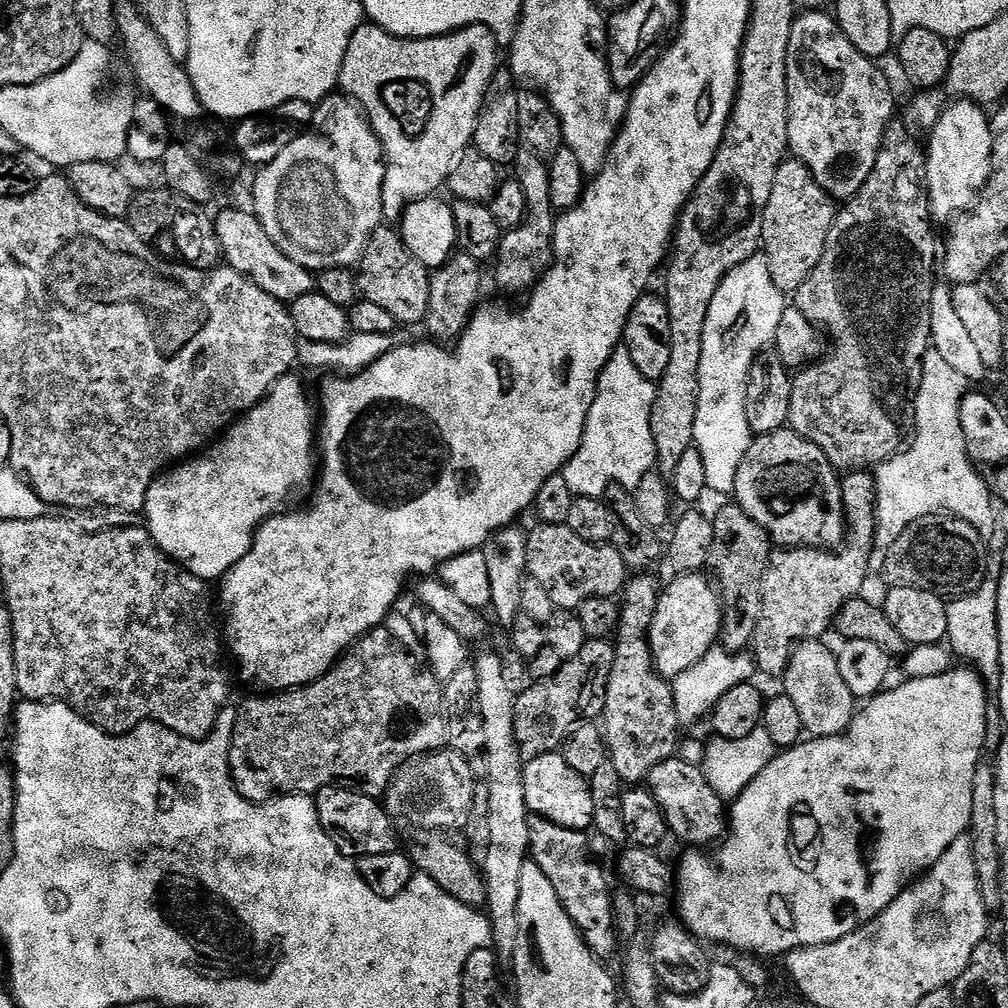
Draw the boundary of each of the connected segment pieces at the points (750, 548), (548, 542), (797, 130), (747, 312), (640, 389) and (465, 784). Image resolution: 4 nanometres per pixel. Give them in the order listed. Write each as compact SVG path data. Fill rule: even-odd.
M729 502L725 508L718 509L716 516L711 517L711 521L714 542L710 546L707 567L712 568L711 575L718 585L720 594L722 622L720 623L719 643L730 653L743 653L751 645L754 630L758 626L758 618L762 614L762 582L768 569L768 559L772 557L774 551L774 544L768 531L758 526L758 522L754 522L754 518L750 518L750 514L746 514L746 510L742 510L735 502Z
M537 523L535 527L533 532L527 533L526 572L546 590L557 609L576 610L587 599L595 596L616 598L624 591L630 569L610 543L586 542L578 538L567 524Z
M804 10L790 30L786 58L788 83L788 147L791 155L810 170L818 186L833 201L847 202L865 191L870 170L884 145L884 134L893 123L892 88L877 61L859 52L842 34L840 25L824 10Z
M757 254L742 262L718 286L706 314L706 330L702 334L702 362L700 363L700 389L698 390L698 410L694 422L694 447L702 454L702 466L706 466L708 492L735 493L738 466L750 450L754 433L747 421L747 402L749 397L749 377L752 375L752 364L757 356L775 341L778 334L778 322L786 307L785 293L774 286L770 278L770 266L763 255Z
M623 346L617 348L600 372L580 449L562 473L573 497L600 498L612 484L633 490L644 475L653 471L656 451L654 434L650 430L650 414L655 397L656 384L638 371L638 366L634 366L634 358L630 358Z
M441 750L439 752L430 752L426 756L417 756L401 764L392 780L388 784L386 793L386 807L393 817L405 820L406 823L412 824L413 829L430 828L433 830L452 830L455 826L463 825L464 818L468 814L468 809L472 806L472 768L467 759L458 752L451 750Z

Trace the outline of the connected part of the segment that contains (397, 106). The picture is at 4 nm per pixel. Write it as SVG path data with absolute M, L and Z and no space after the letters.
M365 22L350 38L346 58L340 67L339 87L343 95L355 101L360 111L367 116L368 123L376 131L376 137L384 148L386 163L382 210L385 221L399 221L413 202L436 196L439 188L443 189L447 185L454 162L473 143L488 83L498 71L496 51L496 35L481 24L459 28L447 36L405 40L403 36L390 35L377 24Z

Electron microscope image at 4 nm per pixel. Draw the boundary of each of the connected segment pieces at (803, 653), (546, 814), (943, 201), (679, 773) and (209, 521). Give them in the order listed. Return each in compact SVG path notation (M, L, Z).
M809 638L797 643L782 676L784 694L794 702L805 731L815 739L839 736L852 724L852 717L856 713L856 697L842 679L835 651L830 650L824 642Z
M559 751L547 752L523 765L525 804L529 813L541 816L558 826L575 832L593 827L594 803L589 781L576 770L572 770Z
M955 99L941 111L938 122L929 133L930 146L927 145L925 157L925 185L929 208L937 223L947 223L969 211L977 203L988 183L989 171L992 168L993 136L989 115L984 112L985 109L972 100Z
M677 755L671 756L669 760L658 762L658 766L650 770L646 787L662 810L669 833L673 837L677 836L682 843L688 844L684 846L715 845L724 839L730 823L726 815L726 800L710 786L701 765L690 765L680 760Z
M289 374L195 459L157 476L148 491L142 516L148 519L146 527L152 540L169 560L175 560L180 567L206 582L219 581L248 552L260 525L269 516L279 513L299 488L311 485L313 480L314 404L308 401L303 382L296 374Z

